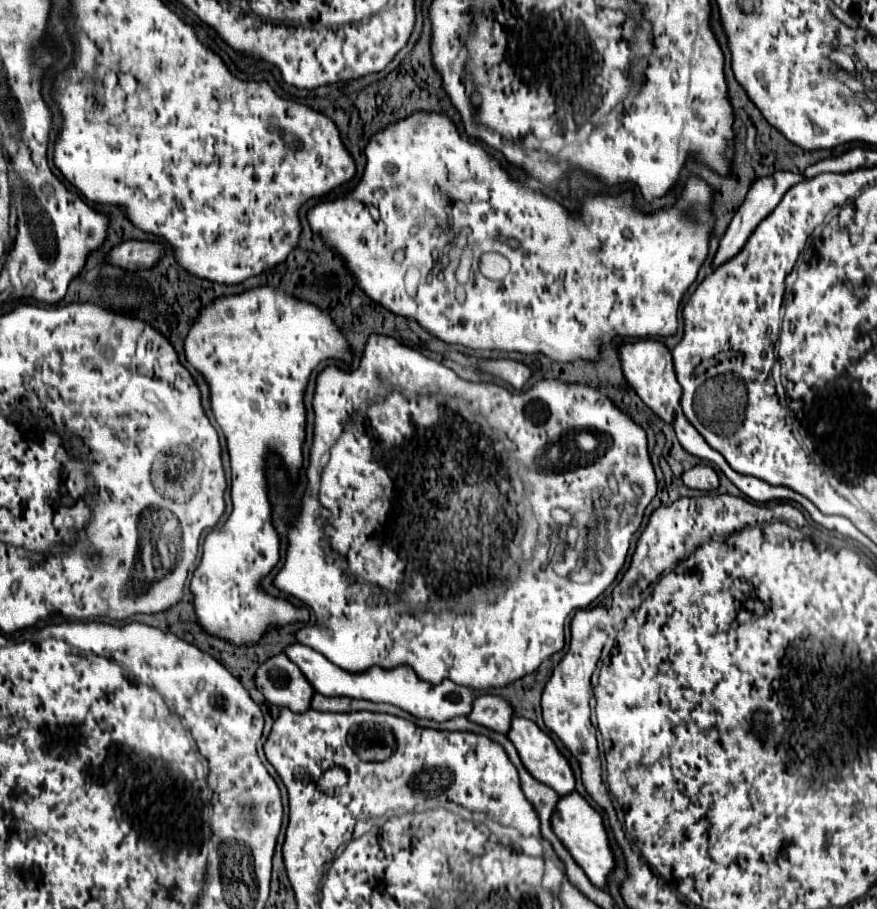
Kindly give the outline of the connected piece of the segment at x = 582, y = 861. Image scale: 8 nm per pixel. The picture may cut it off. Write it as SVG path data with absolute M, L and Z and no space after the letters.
M568 793L560 797L560 801L554 807L552 813L552 829L556 837L562 841L562 845L570 851L572 859L584 869L592 885L606 889L606 877L614 867L614 857L608 845L608 835L602 823L602 817L598 811L594 811L578 793Z

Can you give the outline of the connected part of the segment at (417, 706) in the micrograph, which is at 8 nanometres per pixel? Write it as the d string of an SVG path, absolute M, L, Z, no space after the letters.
M300 643L288 645L284 653L292 663L298 665L298 669L304 673L304 677L314 687L314 691L326 697L350 697L350 699L366 699L372 703L390 703L418 719L432 719L438 723L460 715L468 715L468 711L472 709L474 693L468 691L468 687L460 687L450 679L444 679L440 685L424 683L416 679L416 673L410 667L396 667L396 671L372 669L372 671L366 671L364 675L352 675L336 667L334 663L330 663L322 653Z

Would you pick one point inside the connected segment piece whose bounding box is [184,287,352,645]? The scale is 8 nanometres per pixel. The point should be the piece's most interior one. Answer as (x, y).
(257, 350)

